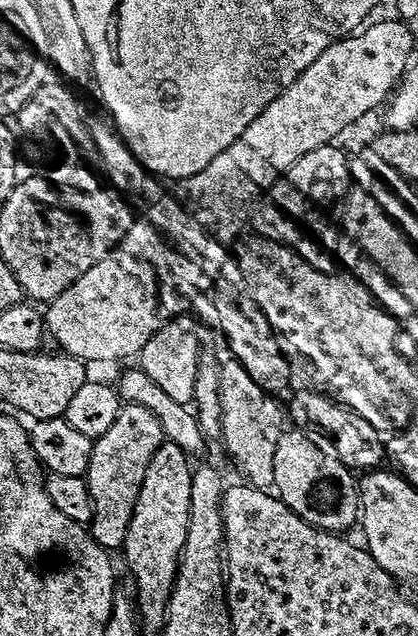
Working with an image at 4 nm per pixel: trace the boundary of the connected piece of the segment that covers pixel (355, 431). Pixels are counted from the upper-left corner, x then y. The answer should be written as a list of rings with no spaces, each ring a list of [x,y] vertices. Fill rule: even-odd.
[[[299,389],[295,400],[289,409],[289,419],[293,422],[294,430],[301,432],[321,453],[333,455],[344,467],[363,473],[368,469],[375,469],[385,459],[385,439],[379,436],[379,431],[370,423],[367,415],[359,415],[342,403],[326,397],[310,389]]]

